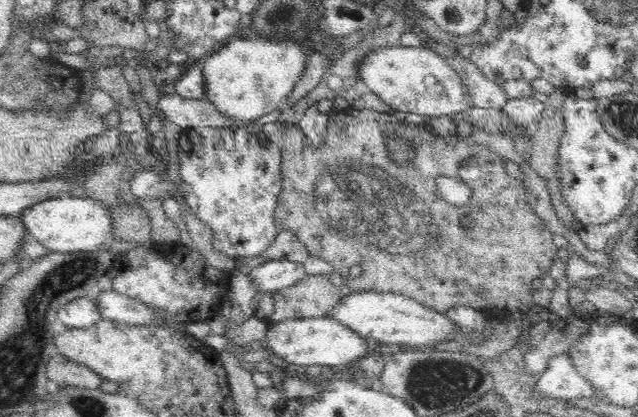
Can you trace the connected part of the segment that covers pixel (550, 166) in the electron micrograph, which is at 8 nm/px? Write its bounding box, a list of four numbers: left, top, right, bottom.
[526,89,577,229]

